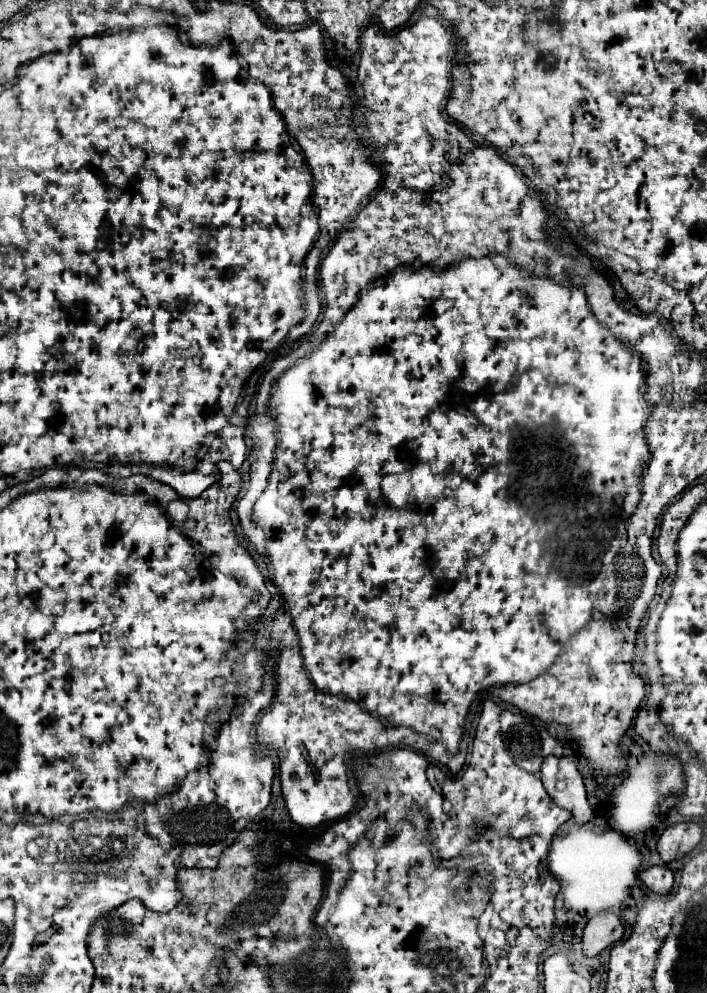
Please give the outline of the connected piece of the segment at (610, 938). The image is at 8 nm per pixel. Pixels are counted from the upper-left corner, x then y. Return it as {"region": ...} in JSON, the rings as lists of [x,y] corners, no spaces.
{"region":[[[602,912],[588,920],[582,938],[582,952],[588,958],[598,956],[604,948],[618,942],[624,934],[624,926],[614,912]]]}

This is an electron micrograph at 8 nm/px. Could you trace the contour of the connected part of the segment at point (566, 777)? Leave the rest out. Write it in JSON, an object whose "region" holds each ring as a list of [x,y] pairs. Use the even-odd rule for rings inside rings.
{"region":[[[566,756],[544,758],[540,778],[550,798],[558,806],[570,810],[576,824],[586,824],[590,820],[592,808],[588,804],[586,786],[572,758]]]}

